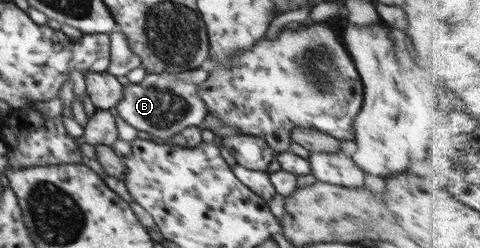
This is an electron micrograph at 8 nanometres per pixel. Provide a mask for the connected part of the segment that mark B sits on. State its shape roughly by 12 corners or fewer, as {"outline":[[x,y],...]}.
{"outline":[[150,74],[124,87],[118,116],[160,139],[198,126],[198,85]]}

